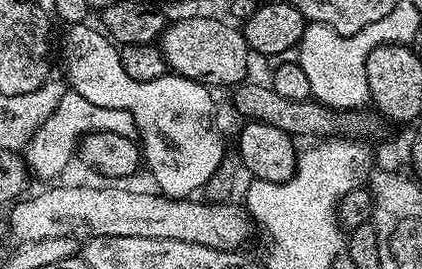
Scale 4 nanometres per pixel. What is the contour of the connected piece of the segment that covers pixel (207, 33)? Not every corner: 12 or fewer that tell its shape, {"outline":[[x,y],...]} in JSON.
{"outline":[[214,17],[167,24],[160,48],[178,76],[237,87],[252,54]]}

